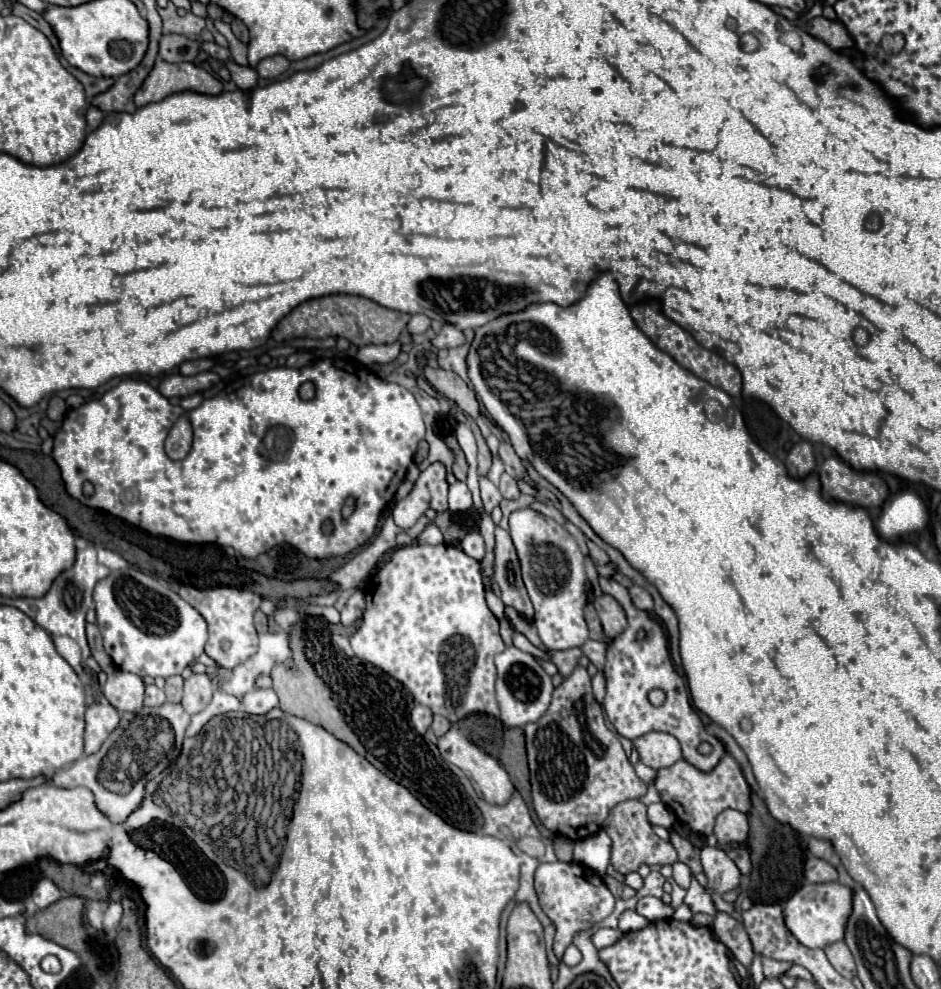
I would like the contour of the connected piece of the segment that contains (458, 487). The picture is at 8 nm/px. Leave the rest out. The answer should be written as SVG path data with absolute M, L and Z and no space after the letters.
M454 483L450 485L450 495L448 495L448 501L450 501L450 511L458 513L458 511L468 511L472 507L472 493L470 489L466 487L466 483Z

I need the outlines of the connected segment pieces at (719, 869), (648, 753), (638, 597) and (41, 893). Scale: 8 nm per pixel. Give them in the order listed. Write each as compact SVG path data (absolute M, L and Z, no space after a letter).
M720 847L702 849L702 867L708 879L708 889L712 889L716 895L724 895L740 887L740 869Z
M650 731L634 741L634 749L640 755L640 761L652 769L670 767L682 759L682 749L676 737L662 731Z
M632 585L632 587L630 587L630 597L632 597L632 601L634 601L634 605L636 605L638 609L652 611L654 603L652 603L652 597L650 597L650 593L648 593L646 589L642 589L642 587L638 587L638 585Z
M40 879L32 891L34 905L38 909L44 909L44 907L50 907L52 903L56 903L56 899L62 899L62 891L50 879Z

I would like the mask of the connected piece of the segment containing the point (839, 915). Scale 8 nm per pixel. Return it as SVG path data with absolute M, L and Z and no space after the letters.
M808 883L798 889L784 905L784 923L788 931L806 947L822 949L844 939L846 919L852 909L852 889L840 883Z

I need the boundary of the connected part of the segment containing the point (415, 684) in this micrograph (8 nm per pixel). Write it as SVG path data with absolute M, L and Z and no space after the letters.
M446 543L406 545L396 549L392 559L370 579L364 595L366 609L362 625L350 637L352 649L360 659L380 667L384 673L404 683L412 691L416 703L426 705L432 711L484 711L494 717L500 715L500 707L494 697L494 657L504 651L506 645L498 631L498 619L486 605L480 563L476 559Z

